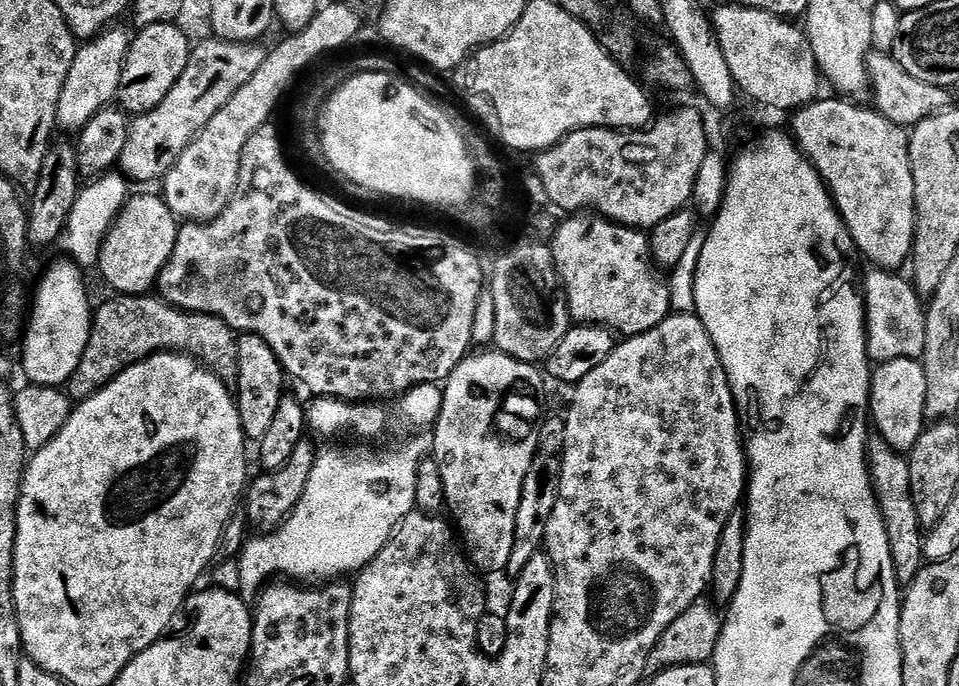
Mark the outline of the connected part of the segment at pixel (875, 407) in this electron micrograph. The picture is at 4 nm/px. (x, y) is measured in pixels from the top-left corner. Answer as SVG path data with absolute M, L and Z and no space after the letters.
M919 359L886 361L871 373L867 411L872 412L872 420L880 431L879 439L893 451L907 454L916 445L926 427L925 405L926 378Z

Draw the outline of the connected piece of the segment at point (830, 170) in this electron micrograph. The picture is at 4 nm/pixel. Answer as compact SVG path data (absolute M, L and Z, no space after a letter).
M834 98L836 100L817 99L815 102L805 104L791 117L790 132L800 132L800 140L804 140L804 148L808 148L808 152L816 152L816 156L811 156L807 163L812 168L820 164L820 169L815 171L817 177L822 180L828 176L828 184L826 186L830 196L840 196L840 203L834 206L838 213L839 219L848 227L848 236L854 243L860 247L860 252L868 260L873 260L877 269L883 270L900 270L900 267L909 263L912 254L912 239L916 233L916 207L914 206L914 198L912 197L912 172L908 169L908 142L905 133L884 116L880 115L876 110L869 108L855 108L852 104L846 104L845 99Z

